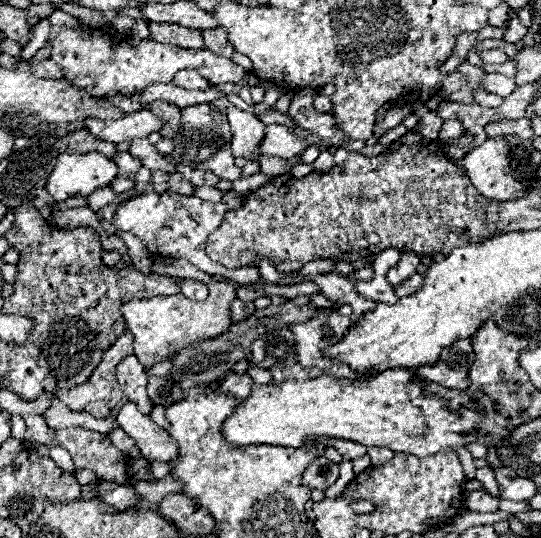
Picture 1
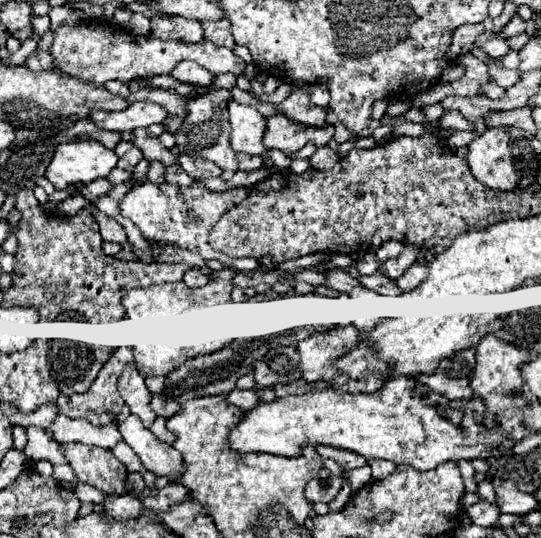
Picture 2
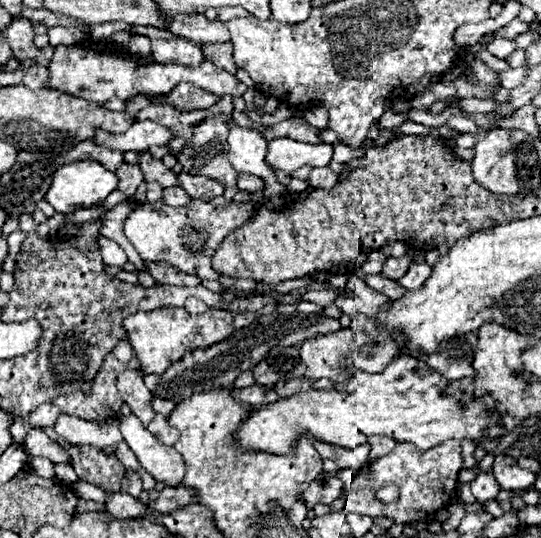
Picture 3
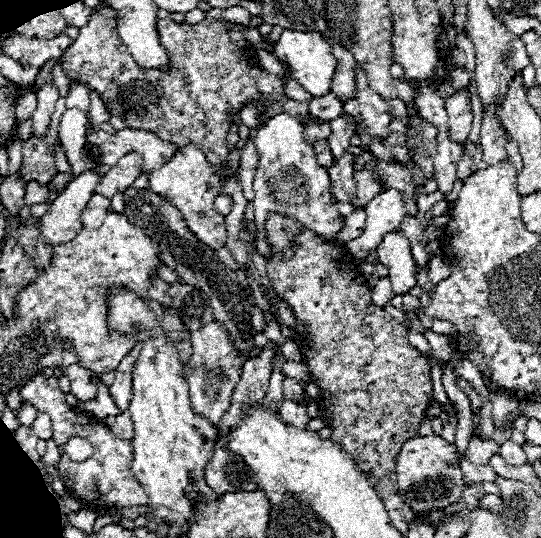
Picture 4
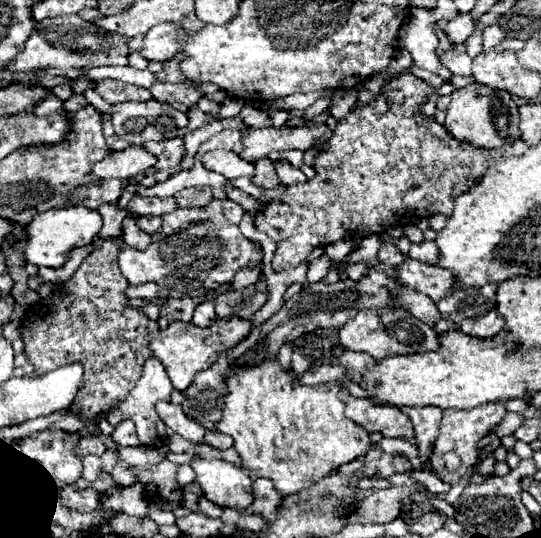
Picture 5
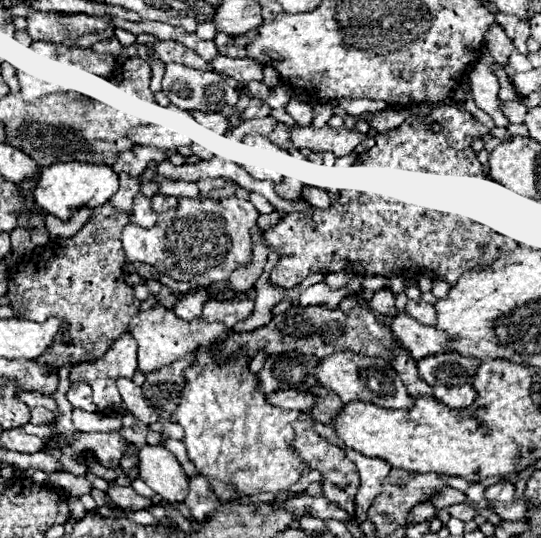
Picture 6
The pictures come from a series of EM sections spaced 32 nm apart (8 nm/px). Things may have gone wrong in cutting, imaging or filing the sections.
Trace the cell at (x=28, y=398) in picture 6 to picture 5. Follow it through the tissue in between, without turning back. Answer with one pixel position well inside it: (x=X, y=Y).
(x=88, y=447)

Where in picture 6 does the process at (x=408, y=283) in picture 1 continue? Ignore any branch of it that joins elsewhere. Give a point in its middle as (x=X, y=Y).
(x=422, y=312)

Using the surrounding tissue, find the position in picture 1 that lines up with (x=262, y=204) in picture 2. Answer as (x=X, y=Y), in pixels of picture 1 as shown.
(x=262, y=211)

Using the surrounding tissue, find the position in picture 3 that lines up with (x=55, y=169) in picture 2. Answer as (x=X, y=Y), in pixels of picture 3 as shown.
(x=55, y=191)

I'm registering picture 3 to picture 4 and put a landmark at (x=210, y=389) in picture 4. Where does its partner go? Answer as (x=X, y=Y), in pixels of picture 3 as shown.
(x=370, y=350)

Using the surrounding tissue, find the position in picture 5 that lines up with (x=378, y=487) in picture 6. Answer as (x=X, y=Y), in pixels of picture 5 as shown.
(x=436, y=433)

